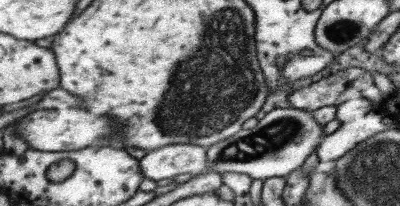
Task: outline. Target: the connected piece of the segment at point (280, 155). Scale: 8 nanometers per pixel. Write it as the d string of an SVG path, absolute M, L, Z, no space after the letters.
M293 106L273 109L264 114L253 128L241 128L235 134L206 147L206 165L210 172L232 176L239 173L252 180L265 181L273 176L285 178L316 150L324 135L323 125L308 110Z

